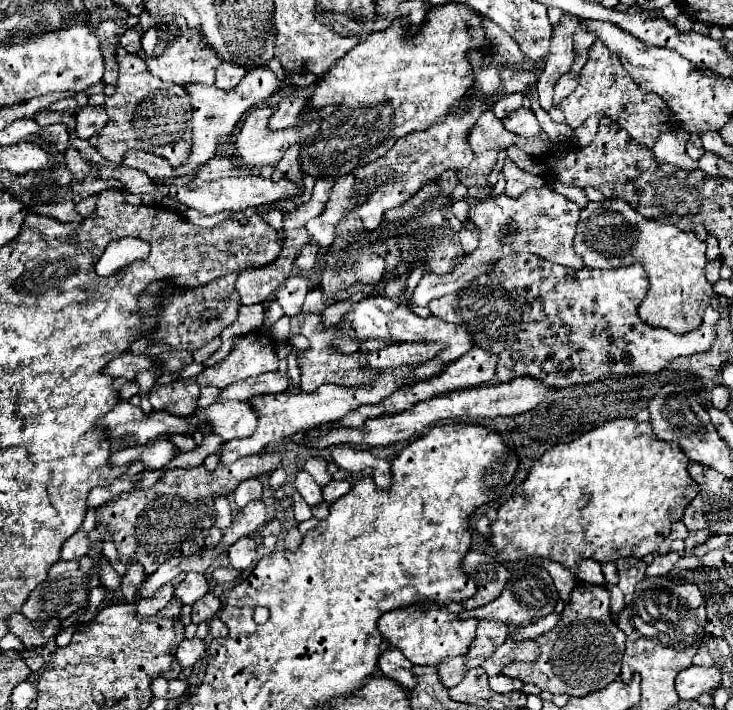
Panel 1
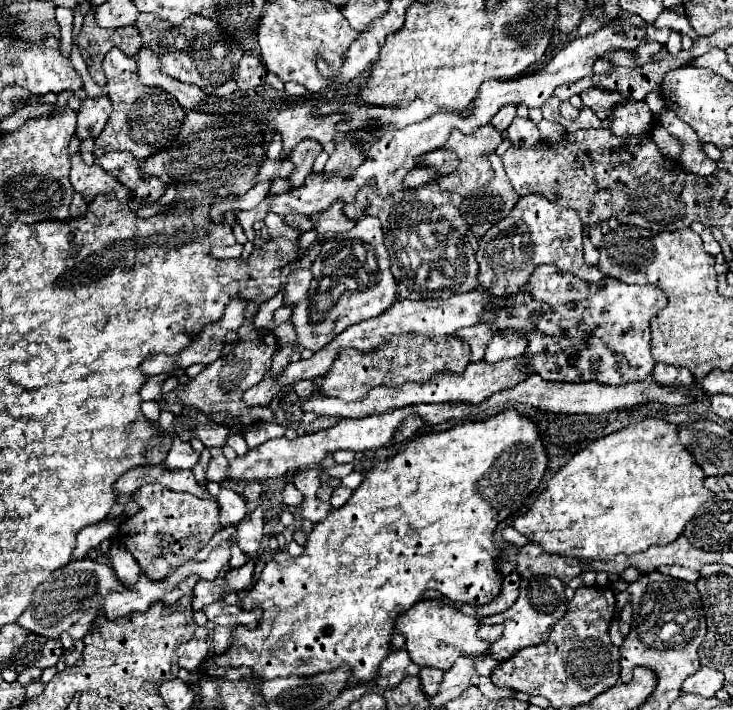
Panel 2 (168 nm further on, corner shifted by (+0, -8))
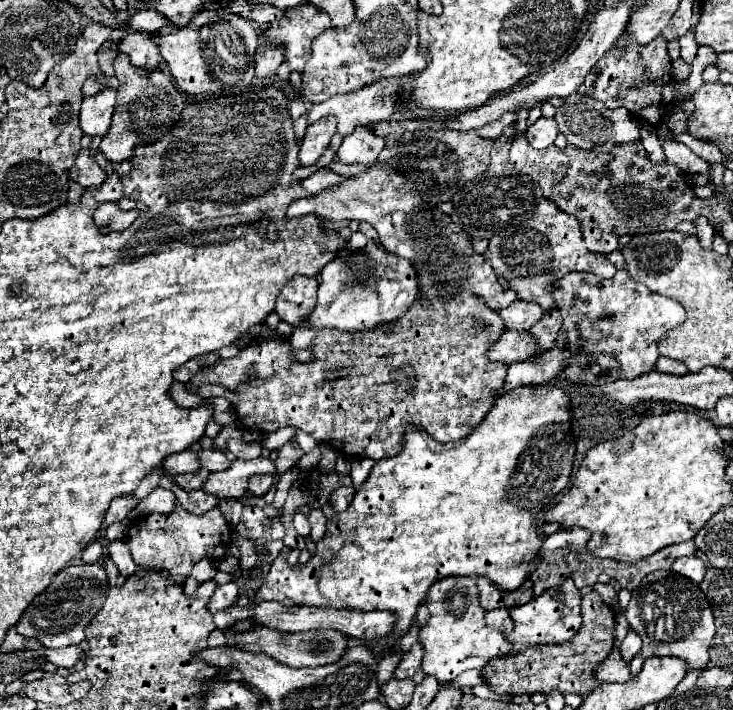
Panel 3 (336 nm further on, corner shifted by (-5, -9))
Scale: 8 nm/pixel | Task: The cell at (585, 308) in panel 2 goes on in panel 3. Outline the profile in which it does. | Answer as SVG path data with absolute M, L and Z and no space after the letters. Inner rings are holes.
M618 270L610 280L596 278L588 272L566 274L556 286L552 286L552 296L556 298L556 308L564 320L556 346L568 350L572 356L572 362L560 372L560 378L578 384L606 384L618 378L636 378L644 372L652 372L659 357L656 341L686 320L686 312L676 300L664 298L662 294L648 290L644 284L634 282L626 270Z

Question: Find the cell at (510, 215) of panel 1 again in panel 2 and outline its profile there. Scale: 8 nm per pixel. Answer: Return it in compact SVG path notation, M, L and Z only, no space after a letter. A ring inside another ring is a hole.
M543 195L521 197L511 215L493 225L479 241L477 265L479 283L495 297L513 297L525 289L529 277L539 265L555 265L561 271L575 273L589 283L601 281L605 275L597 265L587 265L583 255L583 223L577 213L547 201Z

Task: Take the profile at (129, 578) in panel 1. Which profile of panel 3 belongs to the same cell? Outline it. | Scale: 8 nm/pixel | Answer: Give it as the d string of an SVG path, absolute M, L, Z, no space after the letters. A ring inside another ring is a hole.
M114 540L114 542L108 546L108 556L110 556L110 560L116 564L116 568L118 568L118 572L120 572L122 576L132 576L132 574L136 572L136 568L138 568L124 540Z

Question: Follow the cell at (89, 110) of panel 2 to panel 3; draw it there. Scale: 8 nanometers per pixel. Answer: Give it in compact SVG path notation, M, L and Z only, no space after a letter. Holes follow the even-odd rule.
M106 88L94 96L82 100L80 128L88 136L104 136L112 120L112 102L116 102L116 90Z

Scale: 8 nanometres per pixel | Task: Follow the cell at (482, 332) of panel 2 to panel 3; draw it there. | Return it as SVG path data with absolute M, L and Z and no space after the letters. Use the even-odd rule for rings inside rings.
M504 332L498 342L490 344L488 360L490 362L520 362L528 360L542 350L536 346L536 340L528 332Z

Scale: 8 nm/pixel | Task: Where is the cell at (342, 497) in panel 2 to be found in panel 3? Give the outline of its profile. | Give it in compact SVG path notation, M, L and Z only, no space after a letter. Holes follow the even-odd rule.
M340 486L340 488L336 488L336 490L332 492L332 496L330 496L332 508L334 508L336 512L344 512L344 510L350 506L354 494L356 494L356 490L354 490L352 486Z

